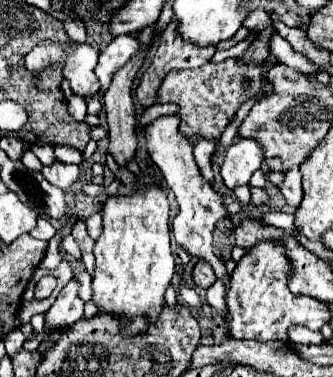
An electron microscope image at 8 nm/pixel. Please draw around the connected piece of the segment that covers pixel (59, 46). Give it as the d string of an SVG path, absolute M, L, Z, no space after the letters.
M41 41L25 55L25 67L31 75L39 75L47 67L61 65L63 77L69 79L75 95L99 93L99 79L95 77L99 51L87 43L77 41Z

